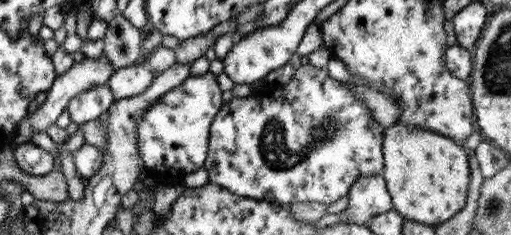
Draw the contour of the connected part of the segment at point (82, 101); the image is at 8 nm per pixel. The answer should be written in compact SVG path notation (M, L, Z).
M104 84L94 86L74 96L66 108L70 120L81 125L102 115L114 103L114 99L110 86Z

